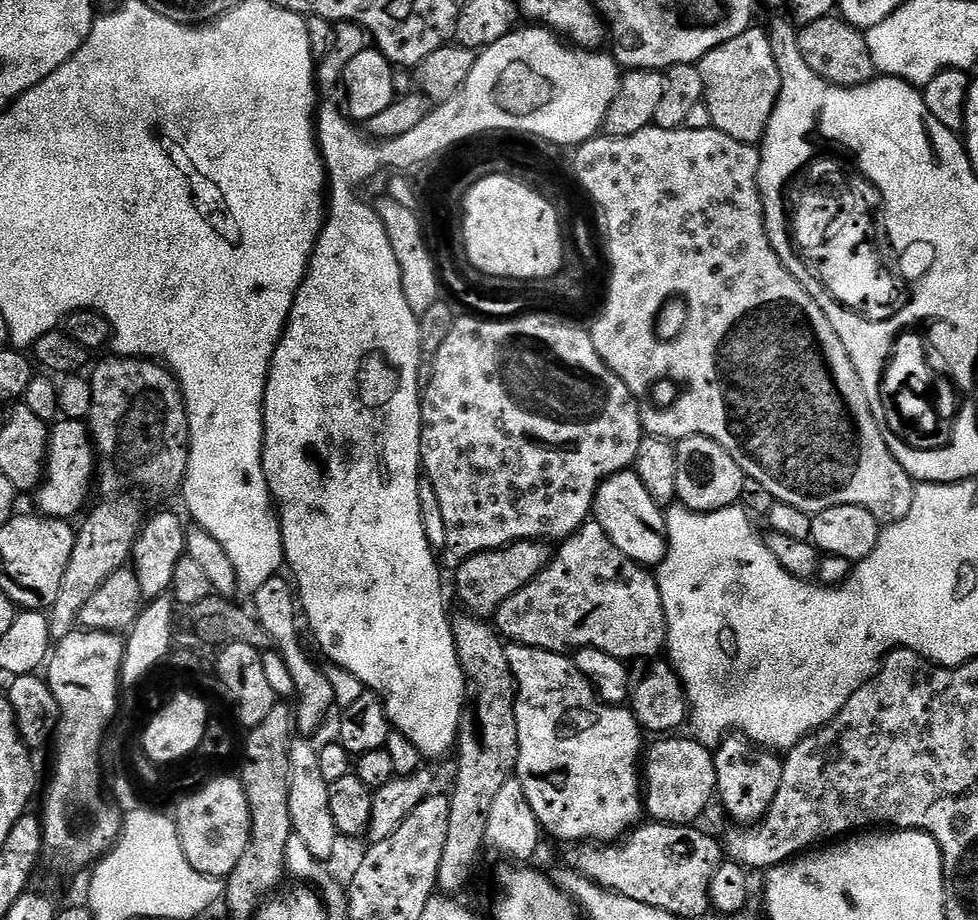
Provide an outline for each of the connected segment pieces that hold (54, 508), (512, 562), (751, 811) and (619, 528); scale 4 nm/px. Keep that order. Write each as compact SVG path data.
M60 418L48 433L48 458L43 483L34 499L41 513L59 520L68 520L88 500L88 487L93 487L98 472L98 453L92 443L90 429L84 420Z
M516 540L505 548L495 548L461 559L460 569L456 572L456 596L464 603L463 611L481 618L495 617L500 604L506 602L510 594L518 594L522 586L526 586L545 568L553 555L553 549L547 543Z
M729 734L725 736L714 752L716 758L716 796L724 803L728 816L740 826L755 826L763 820L768 808L774 802L778 794L778 786L782 786L782 774L784 773L784 760L773 749L763 748L755 744L749 736Z
M636 471L619 472L604 479L592 503L592 516L594 522L606 530L610 542L635 564L659 566L664 561L664 555L668 553L666 512L650 498Z

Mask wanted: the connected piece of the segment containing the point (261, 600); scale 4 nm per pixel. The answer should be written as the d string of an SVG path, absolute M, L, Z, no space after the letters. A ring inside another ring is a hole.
M277 574L270 578L265 585L260 586L252 594L254 615L259 624L266 630L269 639L275 649L285 660L288 670L292 674L292 680L296 688L296 701L294 704L294 726L297 733L304 738L314 736L314 732L323 724L328 712L336 704L336 690L330 682L327 673L320 670L306 654L298 638L298 600L293 585L283 575Z

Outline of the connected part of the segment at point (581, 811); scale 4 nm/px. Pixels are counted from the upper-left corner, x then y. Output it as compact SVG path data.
M509 643L506 647L506 658L510 662L512 676L516 679L518 762L516 763L514 776L515 779L522 782L522 790L526 790L526 802L530 802L530 810L534 810L534 818L538 818L541 829L547 835L549 832L556 840L565 840L565 845L568 846L585 842L615 842L620 837L628 835L633 828L641 823L646 812L642 791L642 757L646 752L646 736L639 722L636 721L635 714L627 707L608 704L601 700L590 681L576 669L575 659L569 658L567 655L559 652L547 652L541 648L531 648L525 644Z

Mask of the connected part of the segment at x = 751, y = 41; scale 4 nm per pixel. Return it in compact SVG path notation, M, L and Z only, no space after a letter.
M763 27L747 28L738 38L730 38L722 46L710 50L698 62L702 82L704 83L703 107L708 108L711 127L717 128L722 134L730 134L730 138L738 138L738 142L759 145L763 141L770 118L774 114L774 106L780 93L780 75L778 62L774 62L772 40Z

